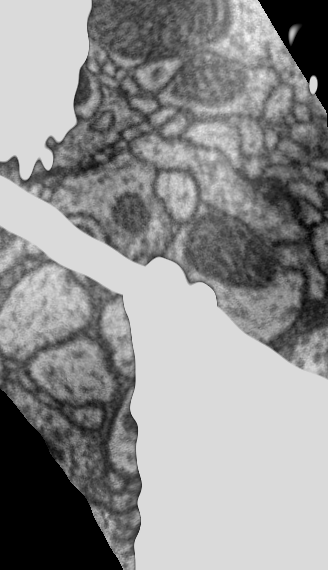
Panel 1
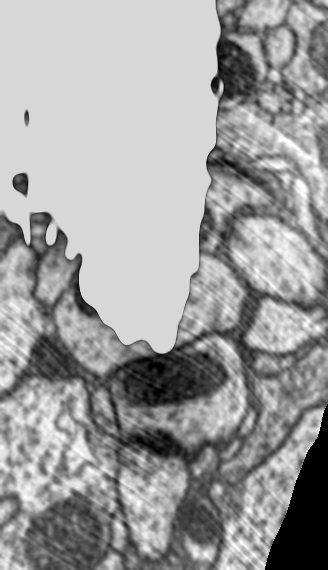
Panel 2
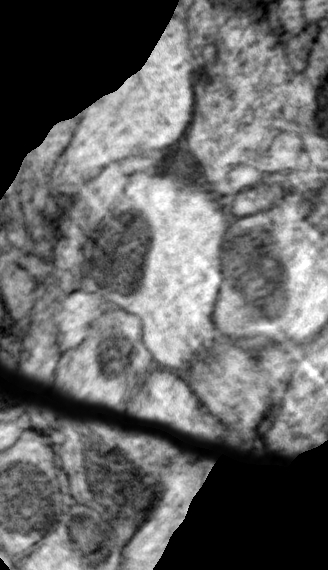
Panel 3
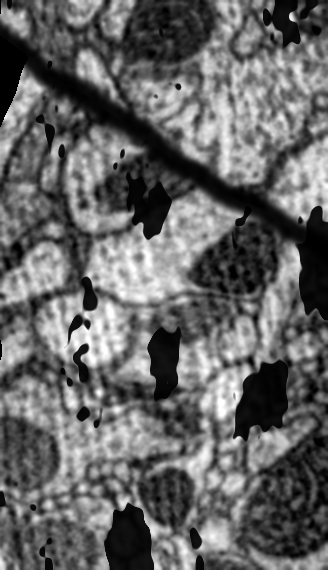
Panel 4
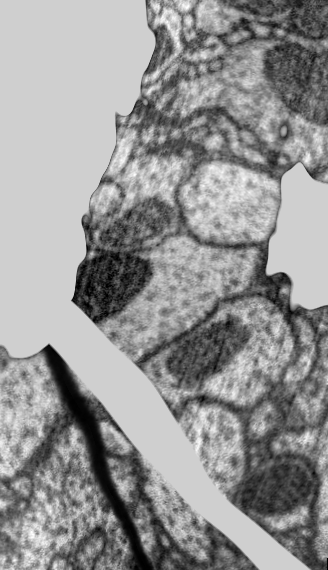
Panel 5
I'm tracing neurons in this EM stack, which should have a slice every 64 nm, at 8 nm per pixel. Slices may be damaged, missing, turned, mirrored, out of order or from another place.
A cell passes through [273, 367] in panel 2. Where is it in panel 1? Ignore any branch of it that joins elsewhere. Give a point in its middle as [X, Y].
[90, 417]

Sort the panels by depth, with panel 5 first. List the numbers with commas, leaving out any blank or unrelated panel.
5, 4, 2, 3, 1

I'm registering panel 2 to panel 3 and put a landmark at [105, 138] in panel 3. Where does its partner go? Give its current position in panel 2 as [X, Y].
[8, 299]

